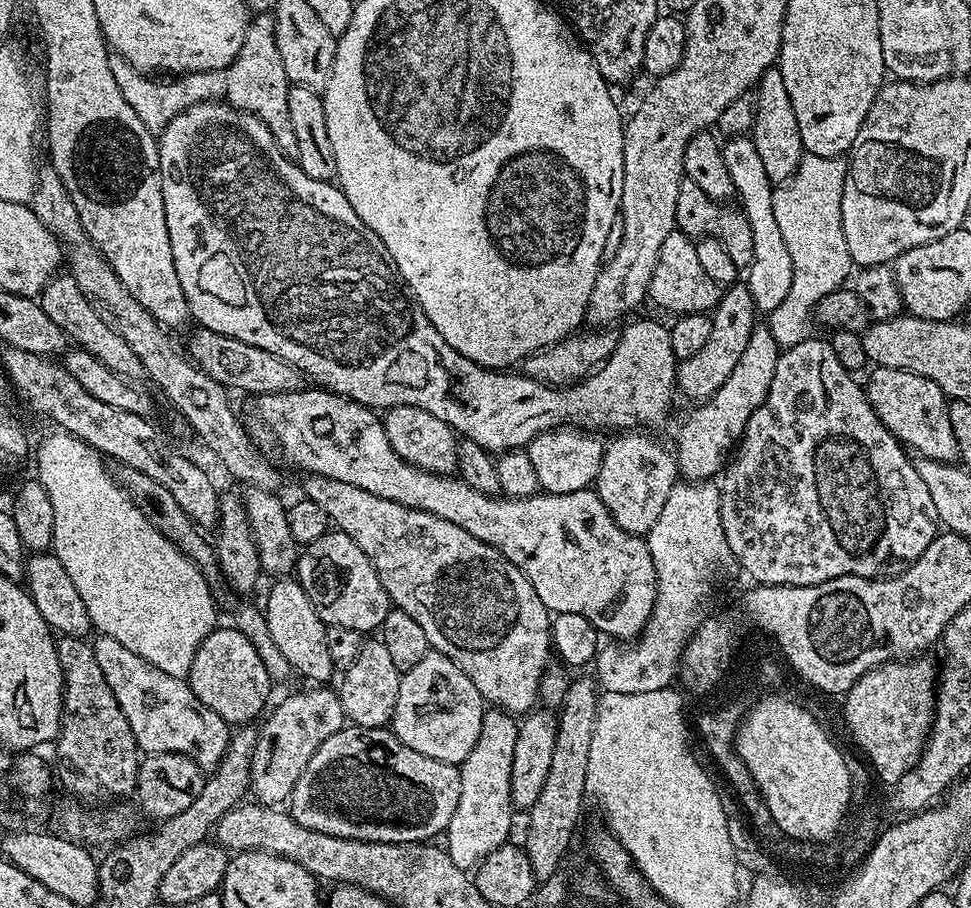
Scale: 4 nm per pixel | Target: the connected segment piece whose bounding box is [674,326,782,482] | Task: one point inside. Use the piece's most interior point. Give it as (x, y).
(715, 427)

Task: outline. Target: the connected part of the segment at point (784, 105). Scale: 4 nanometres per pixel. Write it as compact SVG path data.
M773 66L765 70L760 81L756 83L754 99L756 113L750 138L754 142L754 150L758 150L758 155L762 157L762 167L766 169L766 174L772 179L773 185L779 186L794 175L800 165L800 159L806 155L802 134L798 134L798 118L794 118L794 106L790 106L790 94L786 94L786 82L782 82L779 67Z

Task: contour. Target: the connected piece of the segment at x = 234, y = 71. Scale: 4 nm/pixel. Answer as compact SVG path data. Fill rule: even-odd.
M271 11L251 17L246 26L246 38L242 38L242 50L234 62L224 69L226 94L223 99L238 112L254 114L274 134L278 150L287 160L295 160L298 154L298 137L290 122L290 110L286 103L289 83L286 66L282 66L282 54L278 54L278 42Z

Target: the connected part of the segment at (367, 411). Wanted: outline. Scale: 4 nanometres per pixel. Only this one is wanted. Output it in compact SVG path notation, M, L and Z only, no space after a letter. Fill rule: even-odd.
M306 386L294 394L259 397L258 404L261 418L272 427L285 454L294 463L301 464L305 473L338 478L338 482L350 482L350 486L378 494L378 498L390 498L390 502L446 518L446 522L470 530L474 538L494 546L494 550L518 566L518 570L526 574L530 586L534 586L536 593L545 597L556 612L582 614L582 618L590 618L597 632L620 642L631 642L640 635L656 600L656 571L648 541L622 530L592 488L574 490L570 494L537 494L517 500L478 494L478 490L455 475L439 476L398 458L394 446L390 446L390 438L386 438L383 419L373 409L356 404L347 396L337 396L319 386Z

